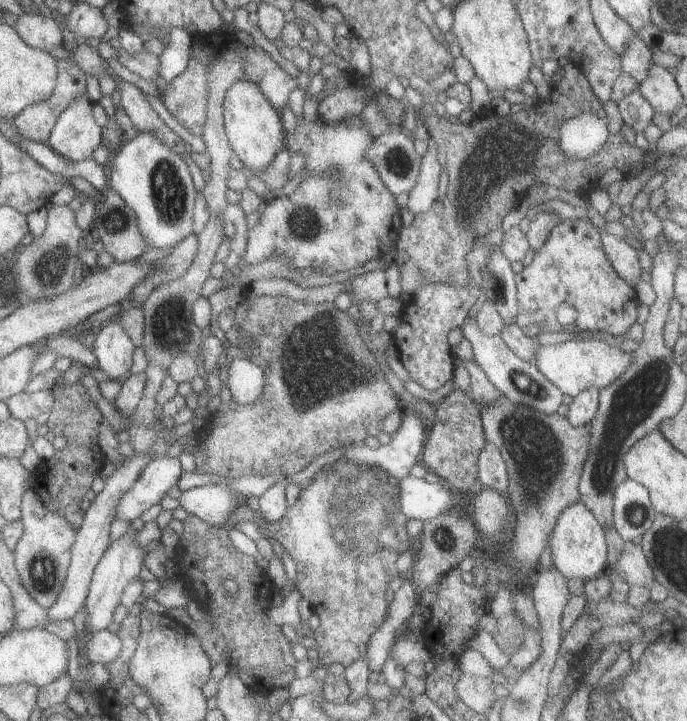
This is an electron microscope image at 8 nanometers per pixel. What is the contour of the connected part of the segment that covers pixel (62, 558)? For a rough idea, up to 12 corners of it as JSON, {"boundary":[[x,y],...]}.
{"boundary":[[31,488],[21,498],[14,570],[46,610],[76,530]]}

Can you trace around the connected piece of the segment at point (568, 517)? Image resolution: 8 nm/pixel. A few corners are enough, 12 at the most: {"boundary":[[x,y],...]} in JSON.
{"boundary":[[580,501],[556,517],[550,562],[566,581],[607,572],[602,526]]}

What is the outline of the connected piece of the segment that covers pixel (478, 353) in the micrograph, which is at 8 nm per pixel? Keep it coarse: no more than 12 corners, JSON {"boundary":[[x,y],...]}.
{"boundary":[[473,318],[459,326],[473,361],[511,403],[544,414],[563,400],[529,361]]}

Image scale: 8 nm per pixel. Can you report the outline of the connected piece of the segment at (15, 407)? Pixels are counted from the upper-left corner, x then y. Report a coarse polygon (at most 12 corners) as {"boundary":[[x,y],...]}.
{"boundary":[[50,390],[15,394],[5,401],[13,418],[46,423]]}

